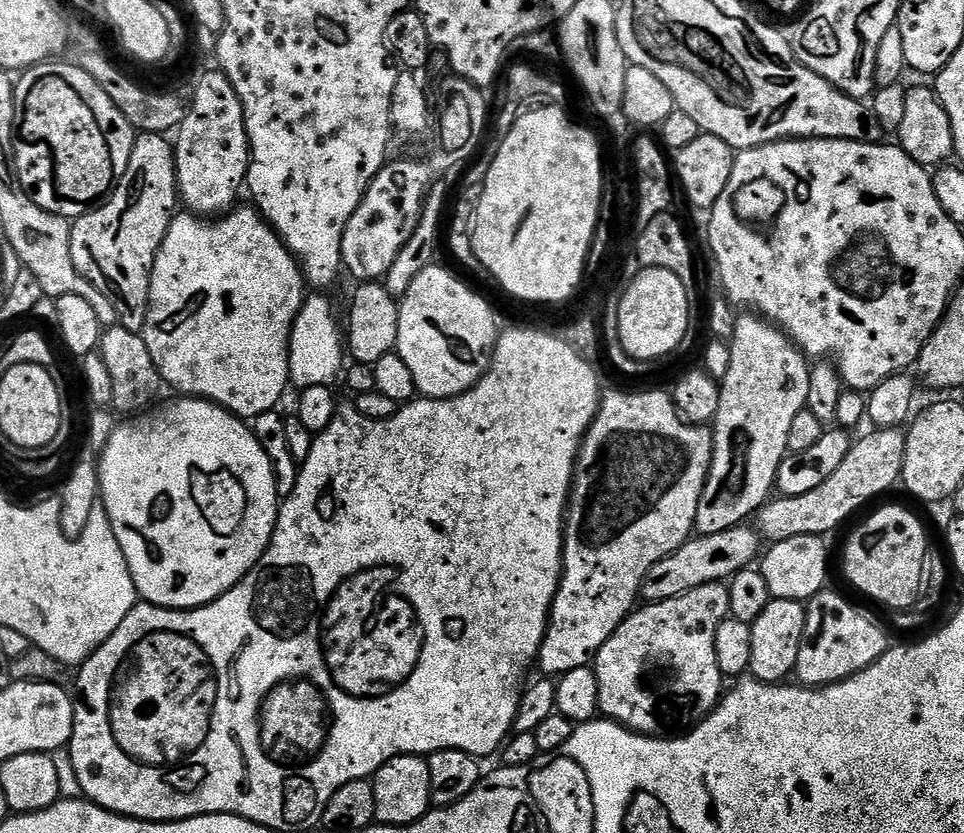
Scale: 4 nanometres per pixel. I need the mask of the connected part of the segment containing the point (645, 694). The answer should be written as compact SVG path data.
M724 582L698 586L678 598L637 607L596 651L594 667L598 678L600 712L607 719L615 720L631 732L639 732L641 736L664 738L669 734L683 734L699 724L711 714L726 691L726 677L718 666L716 635L720 623L729 616L730 594Z

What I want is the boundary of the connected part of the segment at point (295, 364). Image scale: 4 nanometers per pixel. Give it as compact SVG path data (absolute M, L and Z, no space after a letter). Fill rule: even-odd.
M312 294L307 297L298 314L296 321L292 323L290 334L290 381L297 384L297 389L303 390L310 386L331 385L332 379L345 367L346 344L342 339L342 324L336 321L332 313L332 304L327 300L327 295Z

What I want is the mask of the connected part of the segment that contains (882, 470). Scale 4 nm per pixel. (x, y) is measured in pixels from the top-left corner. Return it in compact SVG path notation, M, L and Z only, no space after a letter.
M877 427L869 436L857 439L842 466L838 466L822 486L806 494L769 499L754 517L759 535L768 542L799 536L827 537L827 532L834 531L843 520L850 519L867 500L890 491L895 484L897 487L904 470L905 439L905 433L899 427Z

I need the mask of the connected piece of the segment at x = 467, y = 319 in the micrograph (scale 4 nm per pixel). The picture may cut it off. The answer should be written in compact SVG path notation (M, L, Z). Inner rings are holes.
M439 266L422 270L422 274L418 274L418 278L414 278L410 290L406 290L406 294L399 297L398 303L400 305L400 313L398 314L398 338L396 339L394 351L402 358L402 362L406 362L406 367L410 370L410 374L414 374L414 386L421 397L430 400L445 400L451 396L460 396L466 390L473 388L487 374L489 366L492 365L492 353L496 351L496 341L498 339L496 316L492 313L491 306L474 289L467 288L454 273L447 272L446 269L439 268Z

